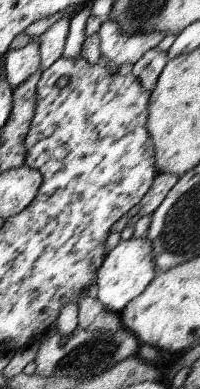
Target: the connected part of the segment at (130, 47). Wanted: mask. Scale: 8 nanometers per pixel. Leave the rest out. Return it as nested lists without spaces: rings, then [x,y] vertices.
[[[106,18],[98,31],[100,37],[101,62],[108,61],[120,65],[130,61],[138,61],[153,47],[156,47],[167,33],[163,31],[151,31],[130,35],[122,32],[122,28],[114,18]]]

